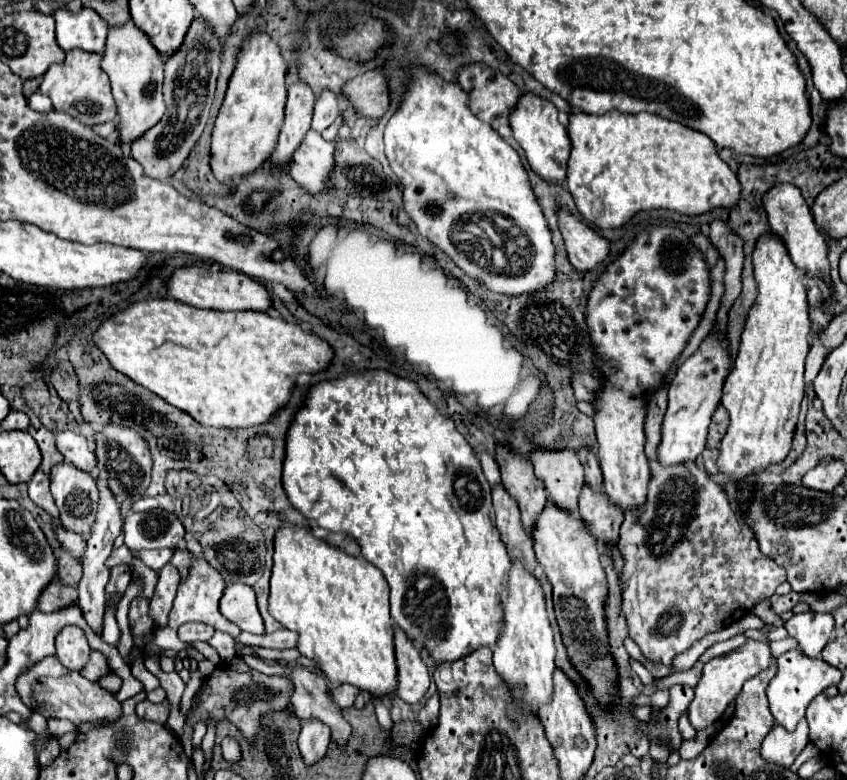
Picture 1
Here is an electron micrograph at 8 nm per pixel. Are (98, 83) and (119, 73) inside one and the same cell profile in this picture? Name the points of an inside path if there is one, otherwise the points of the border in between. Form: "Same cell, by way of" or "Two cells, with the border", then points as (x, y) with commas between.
Two cells, with the border (103, 55), (101, 67), (109, 76), (111, 93), (116, 103), (116, 121)

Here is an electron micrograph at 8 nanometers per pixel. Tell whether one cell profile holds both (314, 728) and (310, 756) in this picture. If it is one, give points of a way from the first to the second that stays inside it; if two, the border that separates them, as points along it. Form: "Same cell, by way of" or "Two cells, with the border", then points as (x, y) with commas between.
Same cell, by way of (307, 741)

